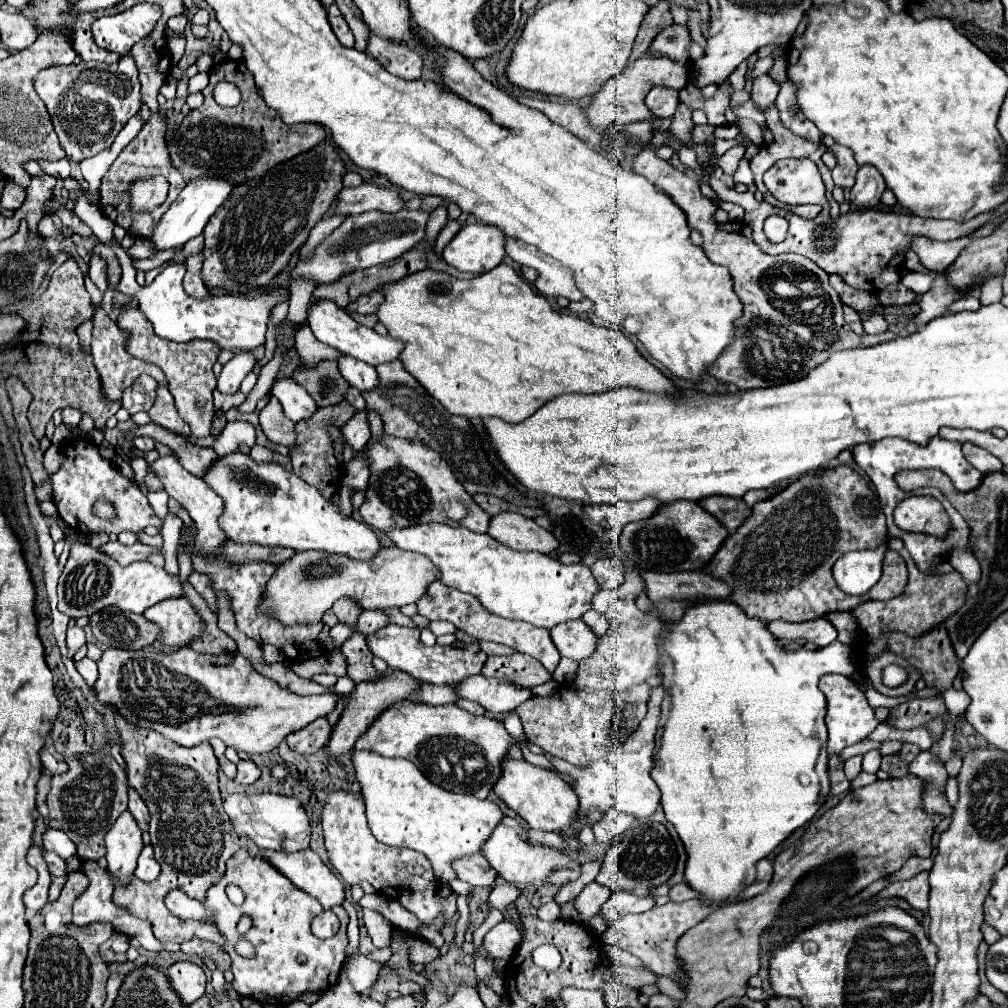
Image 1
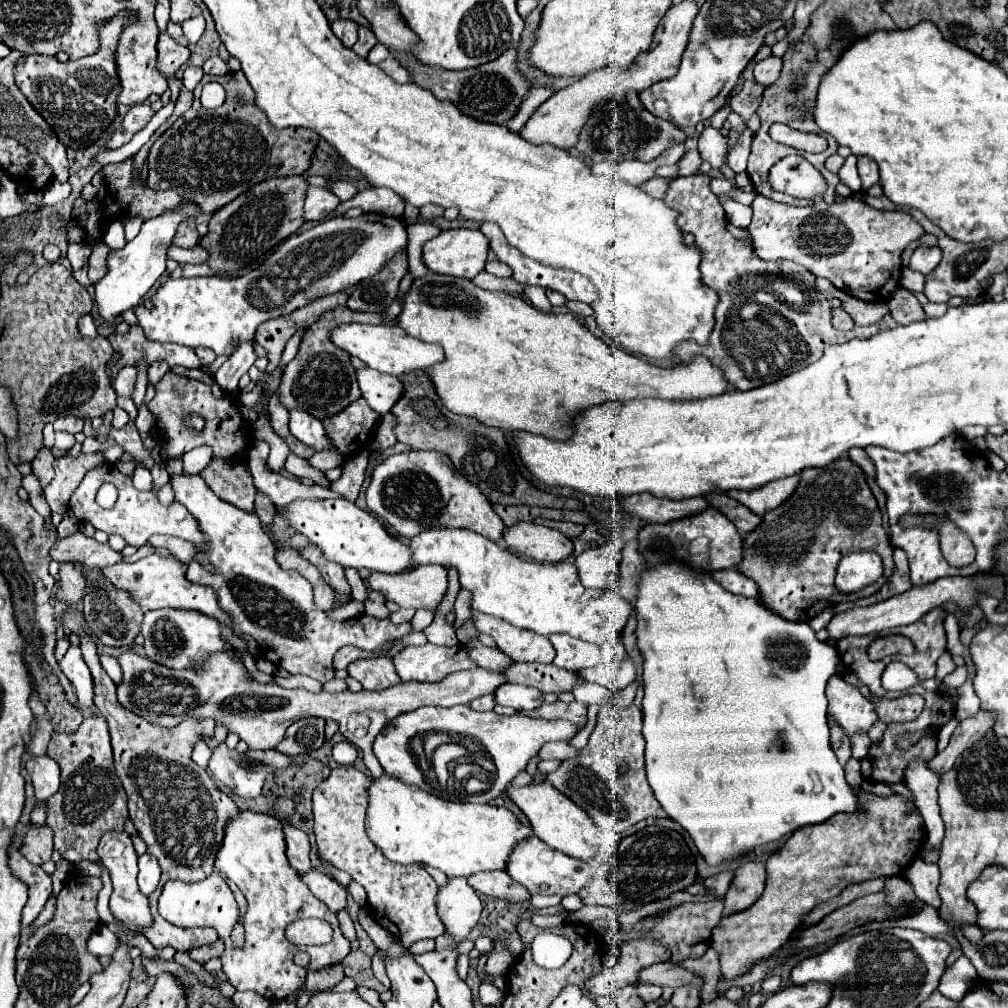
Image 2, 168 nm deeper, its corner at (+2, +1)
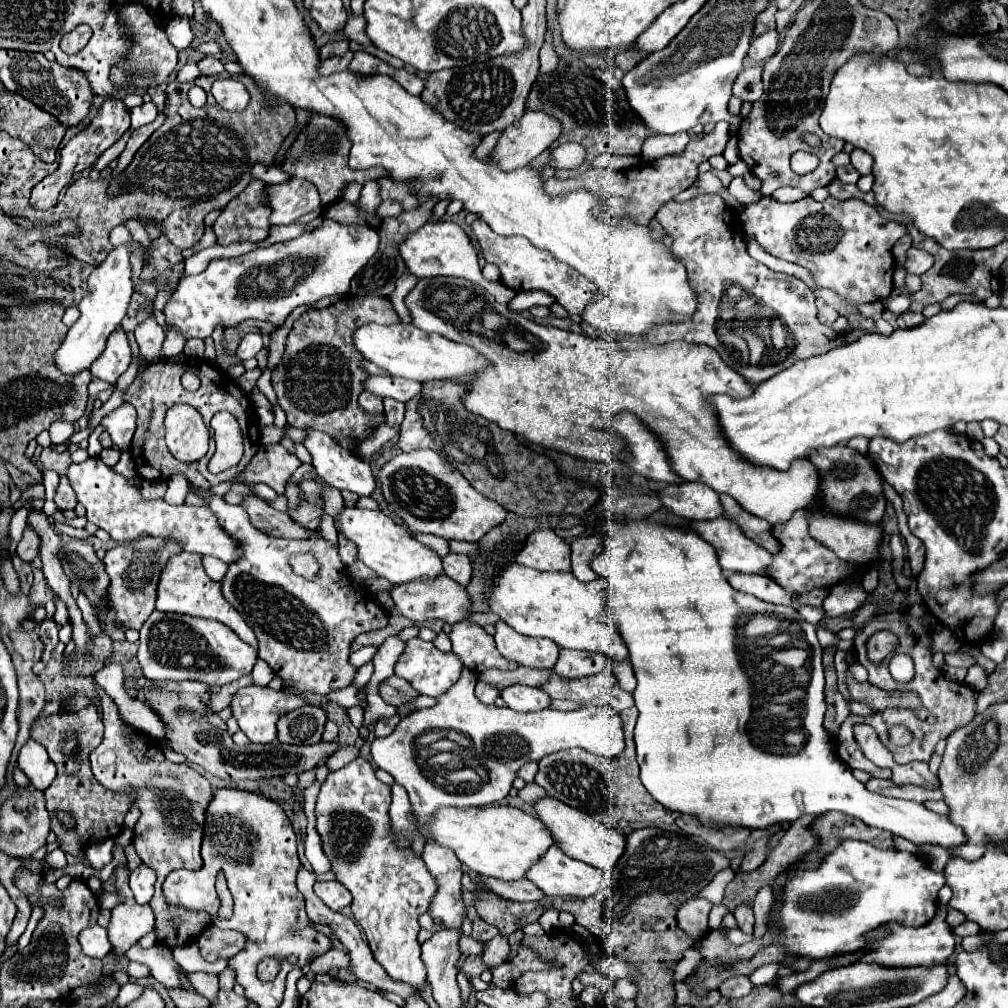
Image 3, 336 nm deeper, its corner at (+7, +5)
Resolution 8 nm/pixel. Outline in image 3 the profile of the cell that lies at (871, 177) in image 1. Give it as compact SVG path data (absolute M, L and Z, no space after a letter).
M854 149L850 153L850 159L852 159L852 167L860 173L860 175L868 175L872 171L872 157L862 151L862 149Z

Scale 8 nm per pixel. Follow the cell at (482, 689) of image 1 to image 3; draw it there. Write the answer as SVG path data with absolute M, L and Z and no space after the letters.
M514 685L500 691L504 703L514 711L542 711L550 705L550 697L538 687Z

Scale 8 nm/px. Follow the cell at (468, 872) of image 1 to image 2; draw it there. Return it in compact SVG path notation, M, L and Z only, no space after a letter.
M485 871L471 875L469 885L479 893L503 899L507 903L521 903L531 899L531 893L521 883L515 883L505 871Z

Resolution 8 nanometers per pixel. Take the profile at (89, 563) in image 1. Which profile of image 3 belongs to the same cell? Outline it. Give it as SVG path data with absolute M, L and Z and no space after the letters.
M178 553L172 559L168 559L166 567L162 569L160 581L158 581L158 599L156 599L158 611L170 611L170 613L184 613L204 619L214 619L224 625L228 625L244 643L258 649L258 641L254 631L246 625L246 621L240 617L240 613L224 599L220 591L220 583L212 581L202 567L202 555L194 553Z

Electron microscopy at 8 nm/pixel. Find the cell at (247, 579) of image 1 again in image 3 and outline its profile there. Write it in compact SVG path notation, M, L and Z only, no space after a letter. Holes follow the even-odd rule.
M194 491L200 499L206 501L206 507L214 511L218 523L222 529L234 537L238 549L242 551L242 557L234 563L228 565L228 571L224 575L222 583L222 593L226 601L246 619L246 623L254 629L260 649L258 657L264 659L272 671L282 677L282 679L292 679L294 687L298 691L312 691L312 693L328 693L334 689L348 687L356 669L348 665L350 657L350 643L354 641L356 635L364 631L376 631L388 625L388 615L374 597L366 591L354 591L350 589L350 579L348 571L342 565L338 557L338 547L322 537L318 539L306 539L306 541L294 541L294 539L278 539L278 537L268 537L260 529L256 529L250 523L248 513L240 505L230 505L226 503L220 495L208 493L208 491ZM300 553L312 553L318 559L318 575L314 579L302 579L292 571L290 559Z

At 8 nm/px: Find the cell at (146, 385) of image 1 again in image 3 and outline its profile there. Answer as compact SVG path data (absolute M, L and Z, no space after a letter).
M116 329L106 341L106 349L102 351L102 355L90 365L90 371L94 377L114 385L116 379L128 369L130 361L132 355L126 341L126 333L122 329Z

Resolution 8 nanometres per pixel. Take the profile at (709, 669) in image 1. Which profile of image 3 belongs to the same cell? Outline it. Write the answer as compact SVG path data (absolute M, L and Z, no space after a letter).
M636 521L626 525L606 523L600 533L608 537L606 549L592 561L592 569L610 583L610 615L606 615L606 621L618 627L638 679L634 691L638 707L634 741L640 781L660 805L696 817L702 825L714 829L768 829L778 823L792 823L802 815L840 811L912 843L952 847L966 841L962 829L954 827L946 815L932 813L922 803L870 793L864 783L852 777L850 767L838 759L836 747L824 729L822 647L816 639L814 625L804 623L806 641L810 643L810 685L802 701L796 705L778 705L778 709L754 709L754 683L742 663L738 663L738 651L734 651L734 623L738 623L738 615L756 613L798 619L794 607L766 603L732 589L718 565L714 547L694 531Z

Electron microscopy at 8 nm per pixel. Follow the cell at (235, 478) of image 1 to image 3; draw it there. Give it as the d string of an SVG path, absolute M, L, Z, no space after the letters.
M344 507L334 517L334 523L336 523L338 531L356 545L358 559L364 565L368 565L378 577L386 577L390 583L408 583L408 581L414 581L420 577L436 577L436 575L444 573L442 559L432 549L418 543L404 525L394 523L382 511Z

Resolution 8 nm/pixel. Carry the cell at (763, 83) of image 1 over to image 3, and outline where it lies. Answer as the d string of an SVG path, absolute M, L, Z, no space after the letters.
M768 31L760 37L754 37L748 51L748 59L752 63L764 63L774 55L774 51L778 49L778 43L780 43L780 35L776 31Z

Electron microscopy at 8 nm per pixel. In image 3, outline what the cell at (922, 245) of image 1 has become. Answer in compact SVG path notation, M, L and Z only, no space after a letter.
M910 247L908 253L906 253L906 271L908 273L914 273L914 275L922 275L926 273L934 263L934 257L928 253L928 251L922 251L922 249L916 249L916 247Z

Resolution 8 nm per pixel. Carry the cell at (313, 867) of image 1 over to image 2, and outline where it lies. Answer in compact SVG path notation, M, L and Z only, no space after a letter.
M309 871L307 875L301 875L301 879L307 883L307 887L313 891L317 899L321 899L333 913L345 909L347 905L347 891L343 885L339 885L335 879L331 879L325 873Z

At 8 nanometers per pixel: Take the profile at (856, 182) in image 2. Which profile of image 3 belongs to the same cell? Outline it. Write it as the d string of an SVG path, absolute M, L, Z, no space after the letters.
M844 165L844 167L838 167L836 169L836 177L842 181L842 183L856 183L860 179L858 171L852 167L852 165Z

